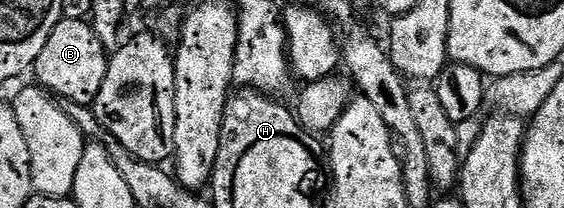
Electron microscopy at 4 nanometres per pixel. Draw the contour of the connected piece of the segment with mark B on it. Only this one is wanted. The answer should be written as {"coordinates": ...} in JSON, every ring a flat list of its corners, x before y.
{"coordinates":[[62,18,56,29,52,29,52,37,48,37,44,49,40,49,40,57,36,57,32,75,59,100,93,108,96,97,100,97,100,89,104,89,104,77,109,68,108,49,100,37,96,37,93,26,84,19]]}

